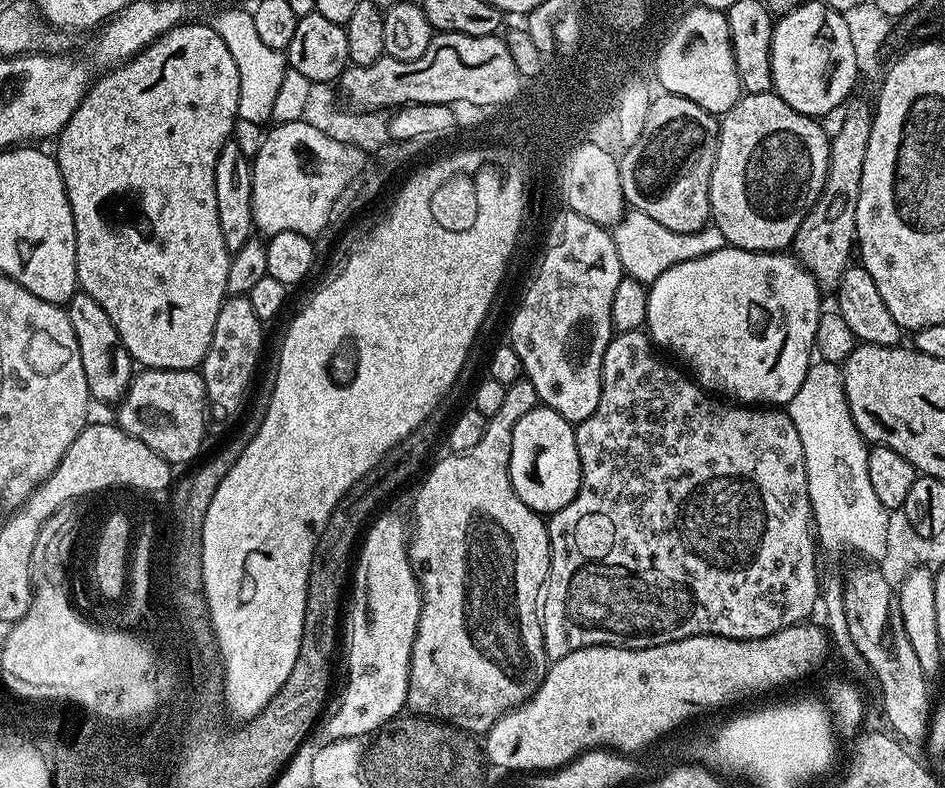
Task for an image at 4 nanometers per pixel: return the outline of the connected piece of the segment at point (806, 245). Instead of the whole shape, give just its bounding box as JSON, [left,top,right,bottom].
[790,99,873,290]

